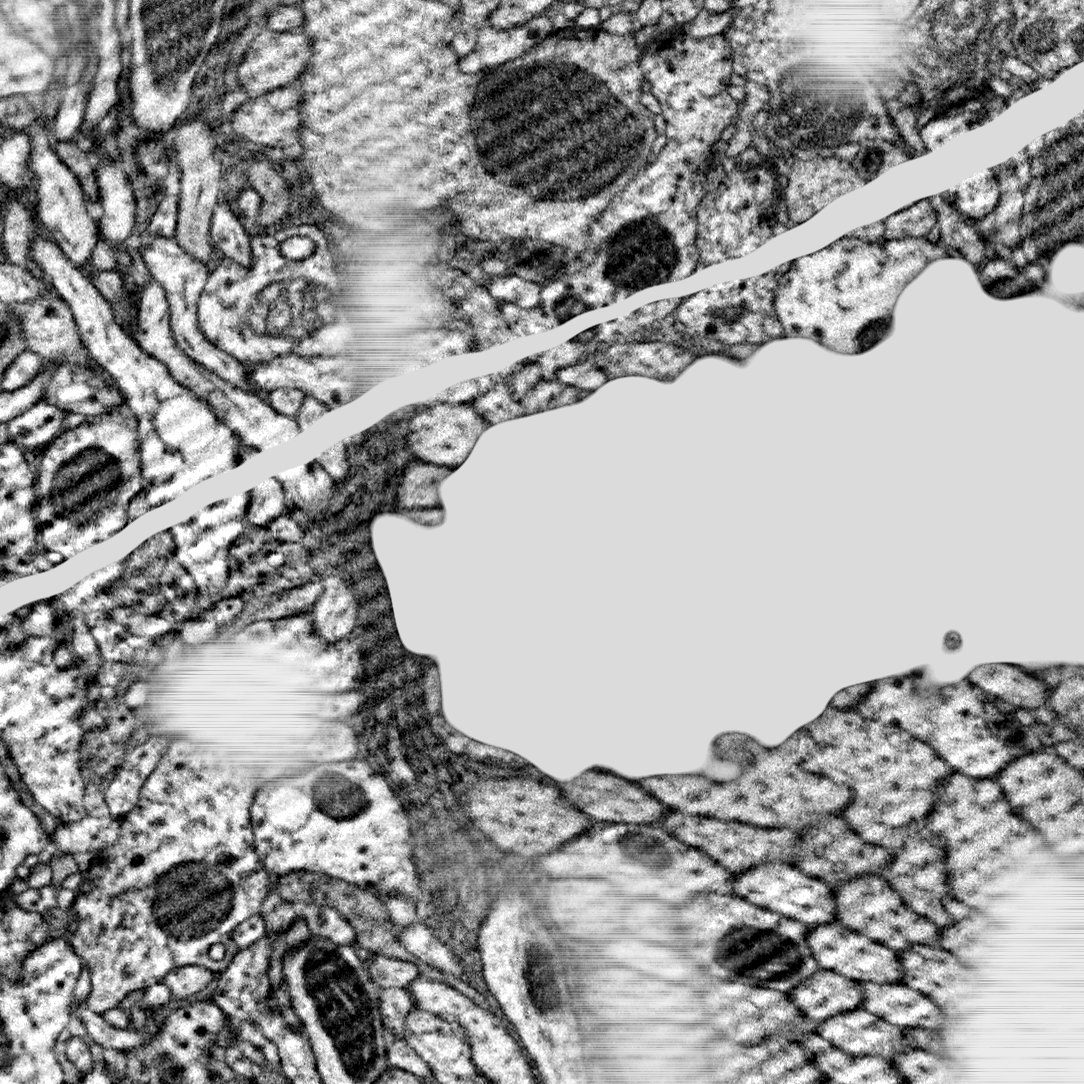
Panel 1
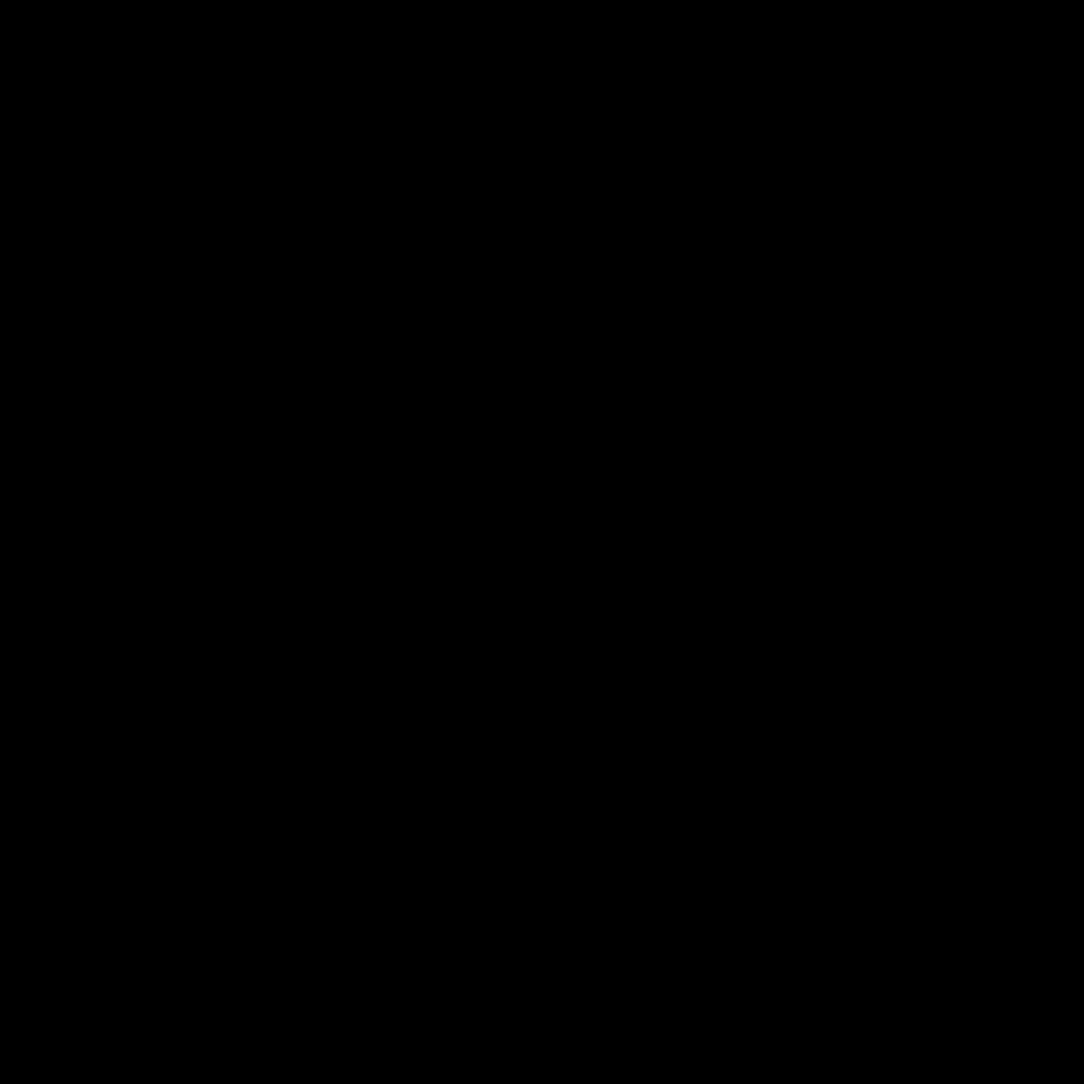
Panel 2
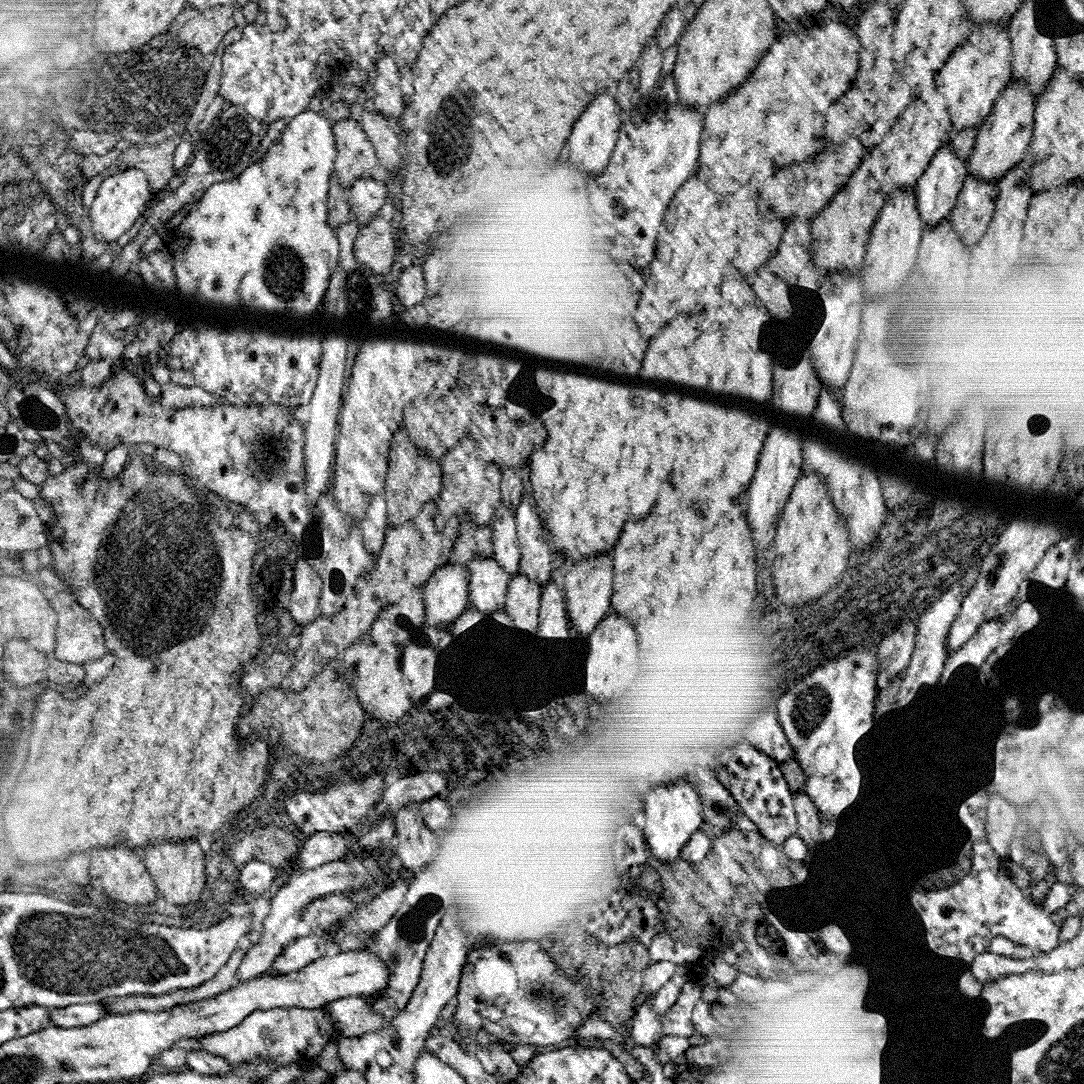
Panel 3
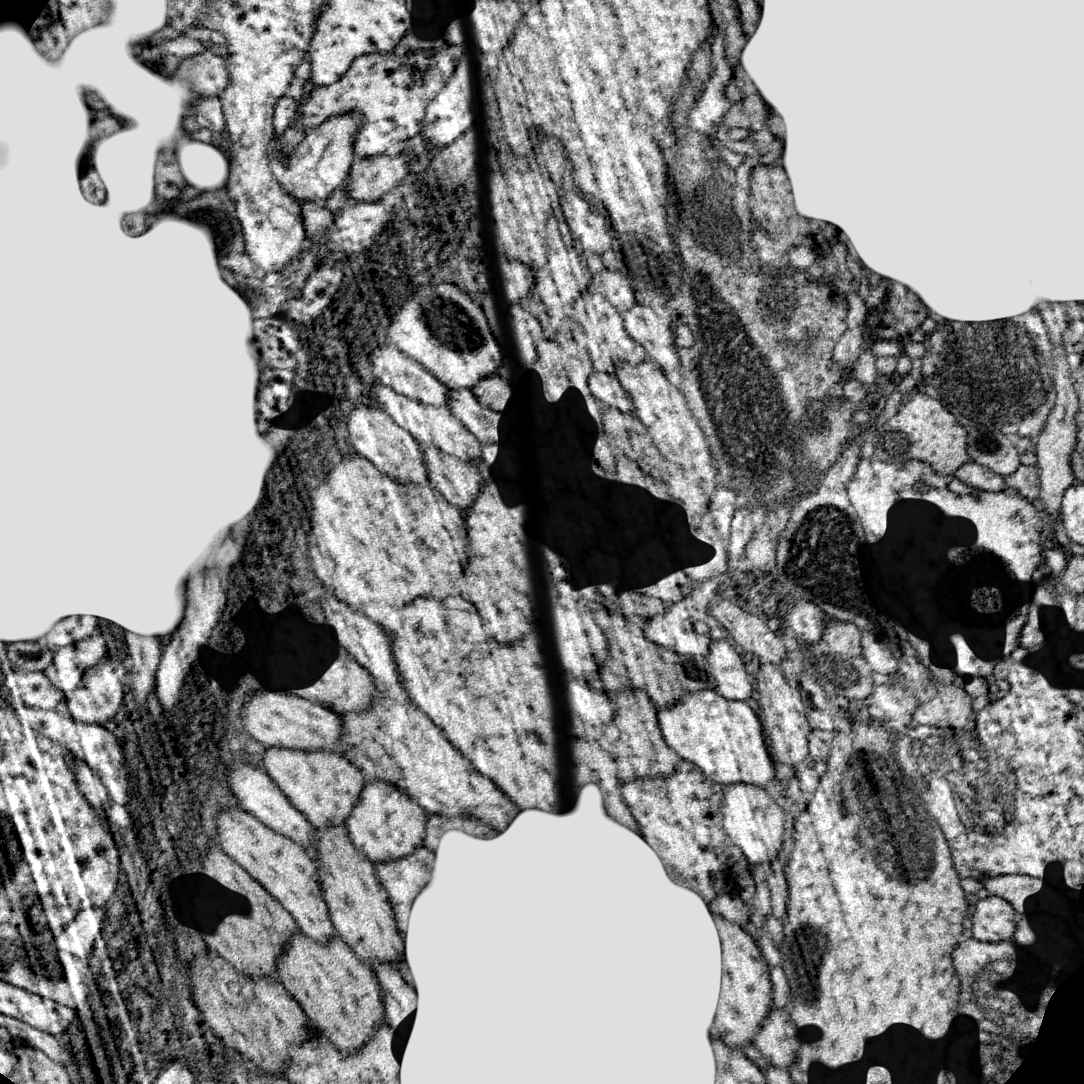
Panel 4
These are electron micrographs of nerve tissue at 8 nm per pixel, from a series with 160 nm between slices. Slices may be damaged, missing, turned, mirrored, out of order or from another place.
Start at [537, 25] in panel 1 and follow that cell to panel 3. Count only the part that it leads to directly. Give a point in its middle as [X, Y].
[80, 639]

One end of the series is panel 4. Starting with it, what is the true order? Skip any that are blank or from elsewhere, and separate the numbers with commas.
4, 3, 1

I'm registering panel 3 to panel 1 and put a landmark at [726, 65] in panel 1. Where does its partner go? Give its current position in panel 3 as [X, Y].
[73, 368]

